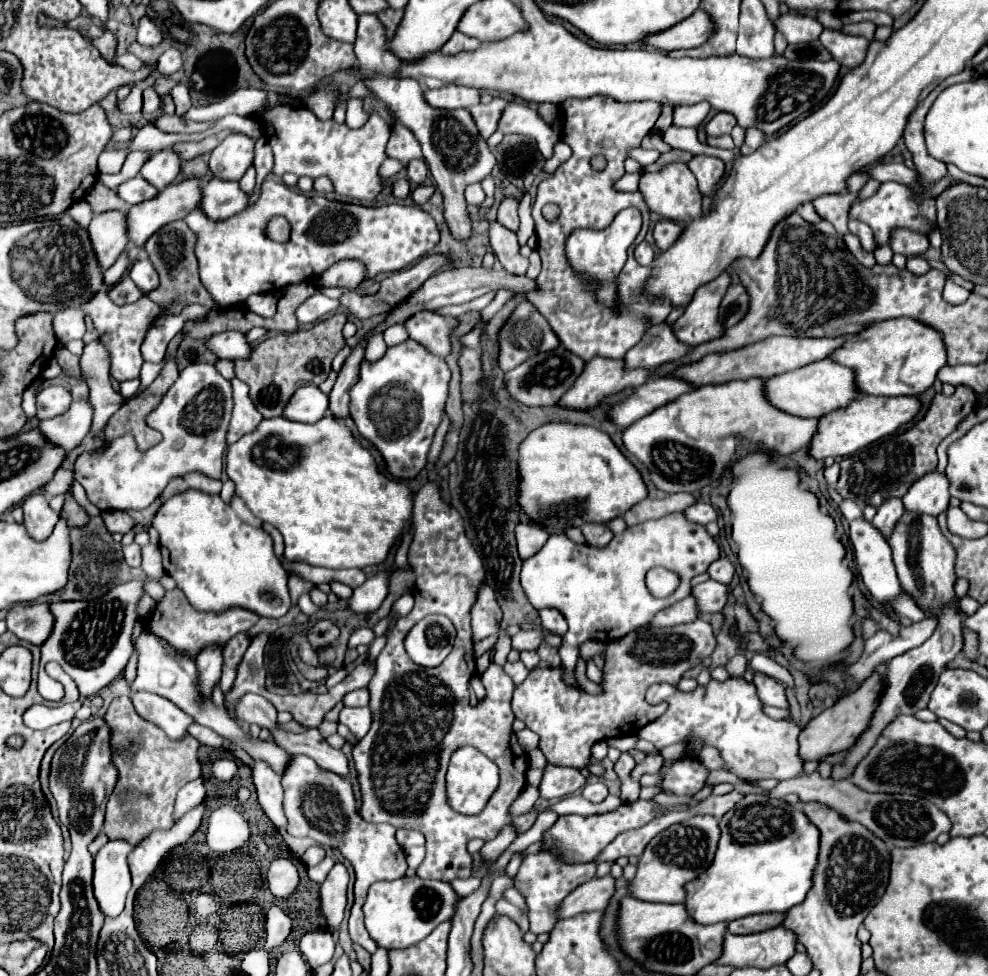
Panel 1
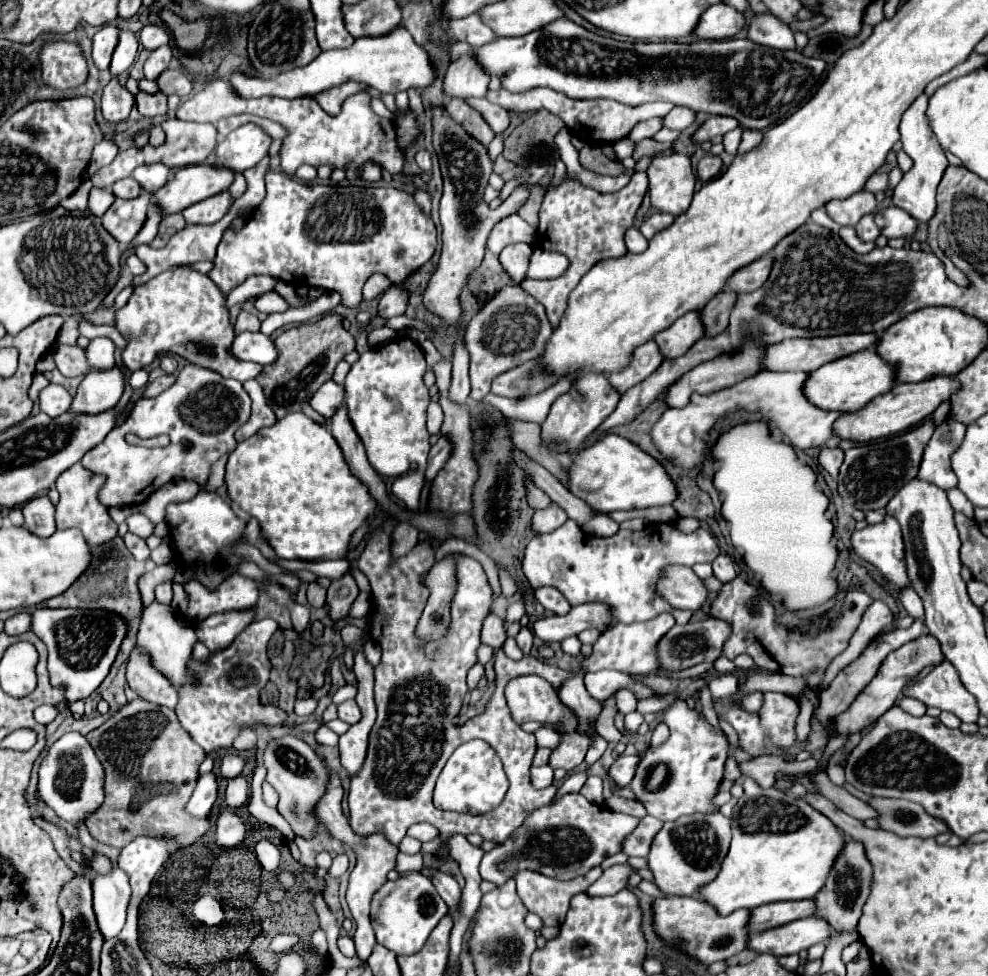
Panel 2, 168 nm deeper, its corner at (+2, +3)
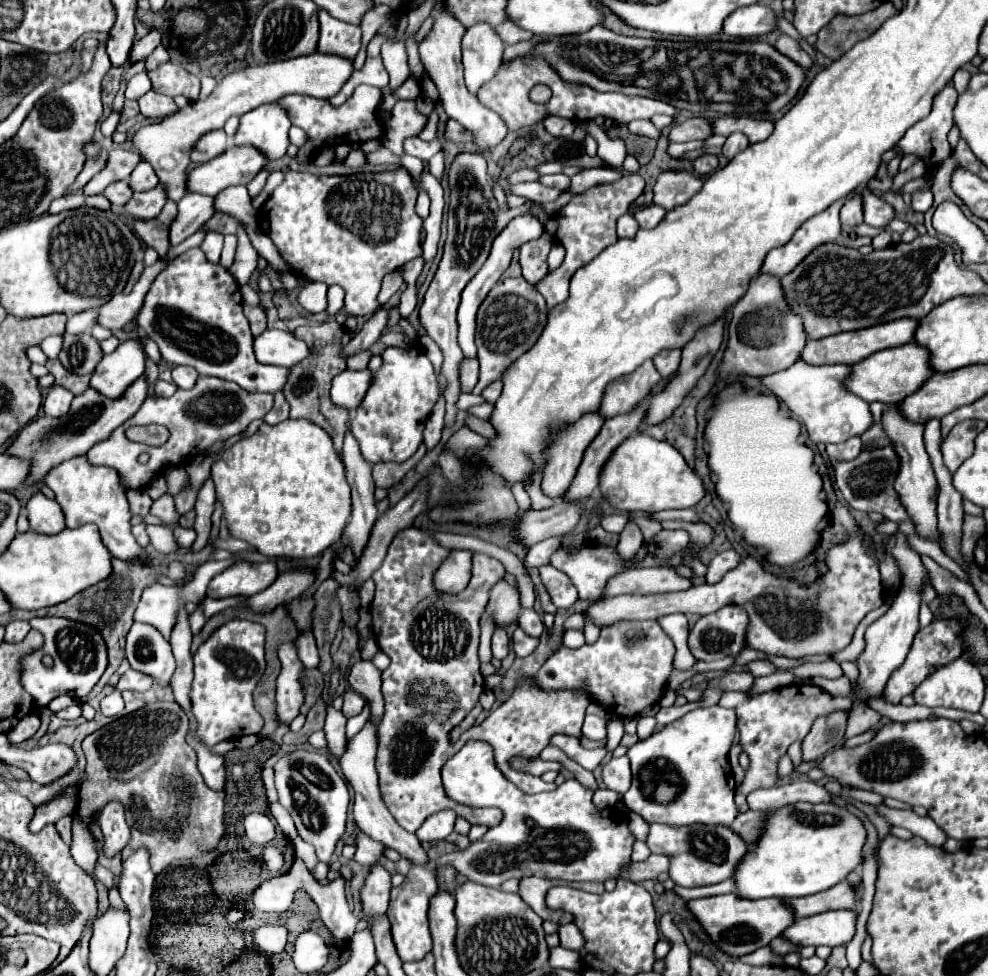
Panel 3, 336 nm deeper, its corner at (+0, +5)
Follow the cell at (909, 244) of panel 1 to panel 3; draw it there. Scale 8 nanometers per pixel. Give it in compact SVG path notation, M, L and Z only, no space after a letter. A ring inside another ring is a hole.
M866 189L862 191L862 195L864 195L864 223L872 227L888 227L890 221L896 217L894 207Z

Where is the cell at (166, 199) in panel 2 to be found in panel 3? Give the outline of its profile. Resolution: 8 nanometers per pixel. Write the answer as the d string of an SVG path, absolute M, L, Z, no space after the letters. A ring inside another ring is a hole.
M228 147L216 159L188 171L186 189L216 197L230 185L248 185L266 167L266 157L254 147Z

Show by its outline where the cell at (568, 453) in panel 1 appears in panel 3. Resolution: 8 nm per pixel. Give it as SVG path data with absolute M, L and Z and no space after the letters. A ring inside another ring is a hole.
M644 433L632 435L616 447L600 473L600 493L618 511L660 511L688 509L704 497L702 479L686 465L684 457L666 441L656 441Z

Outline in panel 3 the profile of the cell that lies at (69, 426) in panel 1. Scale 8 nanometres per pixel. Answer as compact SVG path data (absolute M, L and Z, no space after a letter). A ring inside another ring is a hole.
M140 341L120 343L110 355L104 355L90 377L90 387L118 399L144 373L144 349Z

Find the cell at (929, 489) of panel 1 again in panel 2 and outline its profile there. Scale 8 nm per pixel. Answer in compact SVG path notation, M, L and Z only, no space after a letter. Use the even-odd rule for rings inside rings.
M946 419L940 427L936 427L930 443L926 445L918 479L930 481L946 491L956 487L956 475L950 467L950 457L954 449L960 447L964 435L966 425L954 419Z

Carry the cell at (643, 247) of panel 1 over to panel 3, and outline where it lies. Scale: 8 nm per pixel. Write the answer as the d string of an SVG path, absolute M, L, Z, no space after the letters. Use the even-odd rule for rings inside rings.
M626 213L626 215L622 215L620 219L618 219L618 237L628 237L628 239L632 239L632 237L636 237L636 233L638 233L638 223L636 223L636 219L630 215L630 213Z

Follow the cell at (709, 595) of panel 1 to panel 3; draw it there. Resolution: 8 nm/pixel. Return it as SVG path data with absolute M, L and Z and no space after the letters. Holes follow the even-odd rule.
M654 565L654 567L628 567L620 575L612 577L604 589L604 595L656 595L686 591L692 587L692 581L682 577L674 565Z

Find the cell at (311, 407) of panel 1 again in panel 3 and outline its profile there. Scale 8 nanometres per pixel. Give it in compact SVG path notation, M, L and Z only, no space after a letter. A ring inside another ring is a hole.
M342 371L340 375L336 375L336 379L332 381L332 403L336 403L338 407L344 407L348 411L356 409L356 405L360 405L368 385L370 385L370 371Z

